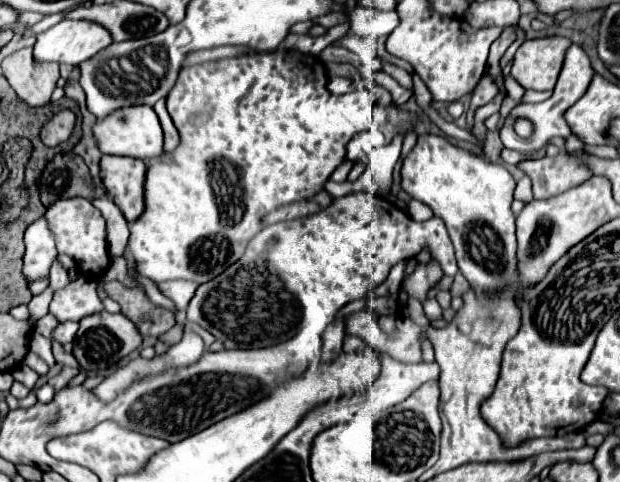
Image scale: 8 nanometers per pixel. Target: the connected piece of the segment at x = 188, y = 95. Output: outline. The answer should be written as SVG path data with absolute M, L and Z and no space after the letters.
M275 50L275 52L255 52L255 54L247 54L247 56L239 56L239 58L223 58L217 62L203 62L197 66L185 66L179 72L177 84L171 88L169 96L167 96L167 110L181 134L181 144L173 154L167 154L165 158L151 158L145 160L147 164L147 180L145 180L145 214L131 224L131 236L129 236L129 244L127 248L131 250L131 254L137 260L137 270L141 276L151 278L153 282L167 282L167 280L191 280L197 284L205 284L209 280L213 280L215 276L219 276L221 272L225 272L225 268L229 268L231 264L235 264L249 240L263 230L263 216L299 202L299 200L309 200L315 194L319 194L325 186L325 182L329 180L331 172L345 160L345 146L347 142L357 134L365 130L365 122L371 120L371 108L375 104L375 96L371 92L349 92L343 96L335 96L327 90L327 74L325 74L325 66L321 62L321 58L317 56L309 56L309 54L301 54L299 50Z

